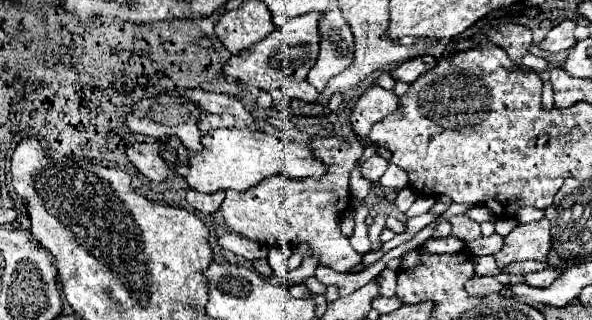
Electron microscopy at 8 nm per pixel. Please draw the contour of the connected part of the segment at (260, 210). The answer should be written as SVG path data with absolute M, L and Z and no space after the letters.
M353 134L353 140L342 140L337 136L321 137L312 142L312 152L316 152L316 156L320 156L320 160L324 160L324 164L328 164L328 174L324 176L324 180L284 180L284 176L272 176L272 180L264 180L264 184L260 184L260 188L252 188L252 192L226 192L226 198L220 206L222 216L226 220L226 224L236 232L242 234L258 244L264 246L298 246L298 244L308 244L310 250L320 258L322 266L328 266L336 272L350 272L354 266L358 266L362 262L362 254L358 254L352 246L350 240L340 232L340 216L344 214L344 208L350 208L350 190L348 190L348 182L350 182L350 174L359 161L364 152L364 142L358 135Z

